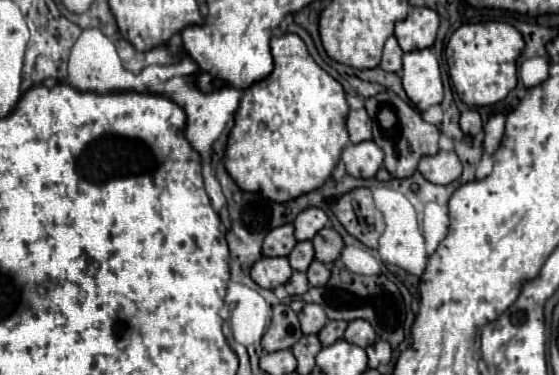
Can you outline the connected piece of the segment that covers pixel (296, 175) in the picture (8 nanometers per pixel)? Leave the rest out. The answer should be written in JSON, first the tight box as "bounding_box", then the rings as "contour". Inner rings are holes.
{"bounding_box":[224,36,350,202],"contour":[[[274,36],[270,40],[270,48],[274,56],[274,70],[268,78],[244,90],[234,116],[234,128],[228,136],[224,166],[242,190],[260,192],[272,202],[288,202],[320,188],[338,164],[342,150],[350,144],[346,130],[346,116],[350,108],[344,98],[344,88],[312,60],[300,36]]]}

